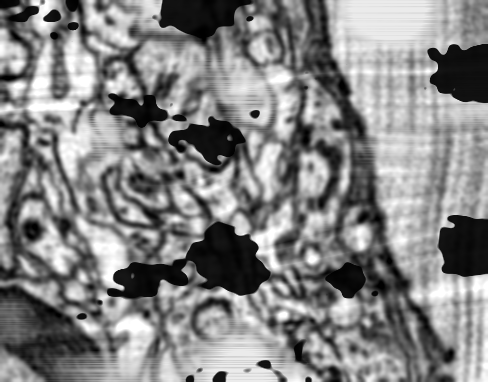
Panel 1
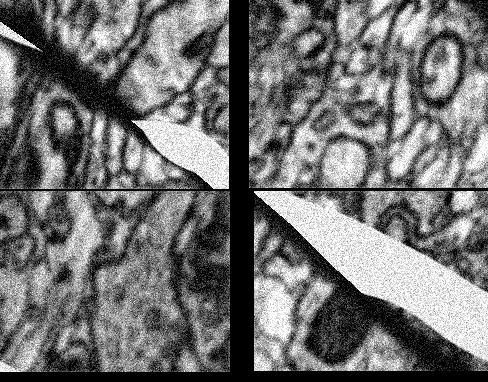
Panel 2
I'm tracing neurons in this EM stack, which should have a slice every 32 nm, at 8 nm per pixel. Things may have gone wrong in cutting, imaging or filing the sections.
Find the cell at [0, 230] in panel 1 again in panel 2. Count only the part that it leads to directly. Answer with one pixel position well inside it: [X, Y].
[130, 355]

